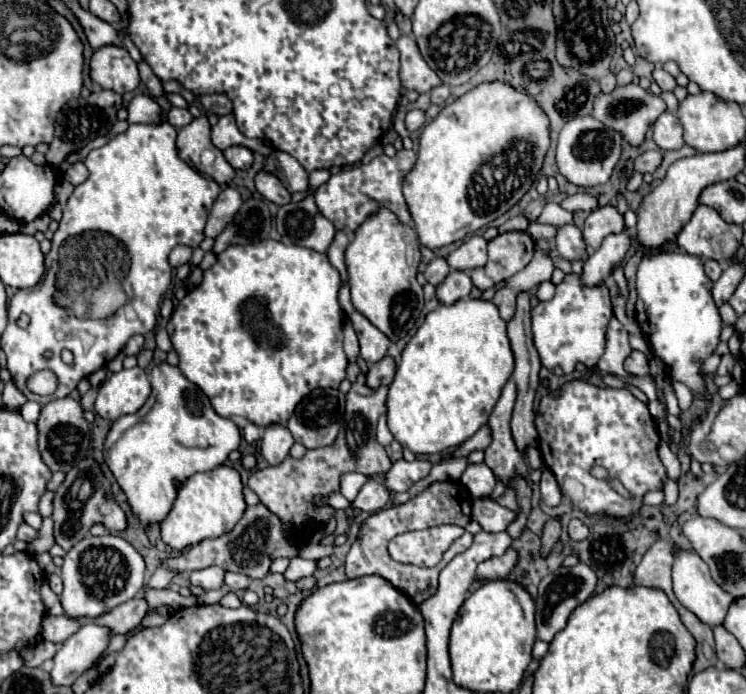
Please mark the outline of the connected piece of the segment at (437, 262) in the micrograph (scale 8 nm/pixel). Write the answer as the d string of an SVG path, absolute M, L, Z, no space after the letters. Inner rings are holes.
M433 258L429 264L427 264L427 270L423 272L425 274L425 280L431 282L433 286L441 284L445 280L445 276L449 274L449 264L445 258Z

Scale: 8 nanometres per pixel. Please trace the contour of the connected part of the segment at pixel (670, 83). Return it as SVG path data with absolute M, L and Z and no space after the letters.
M655 64L655 70L653 70L653 80L661 86L661 90L673 90L677 84L675 84L675 78L663 70L661 64Z

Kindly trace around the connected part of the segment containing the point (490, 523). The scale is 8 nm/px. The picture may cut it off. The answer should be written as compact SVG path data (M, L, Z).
M475 498L471 516L473 516L473 520L477 516L477 522L481 524L481 528L485 532L505 532L509 522L515 518L515 512L499 506L497 502L493 502L489 498Z

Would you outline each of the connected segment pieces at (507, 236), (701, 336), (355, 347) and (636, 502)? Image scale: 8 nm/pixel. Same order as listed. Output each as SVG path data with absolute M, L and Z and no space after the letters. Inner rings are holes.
M505 232L489 242L489 260L485 266L471 270L471 280L479 290L489 290L501 280L521 272L535 250L535 242L525 232Z
M659 252L659 254L645 256L637 268L637 296L639 298L637 298L635 320L643 336L655 350L653 354L665 362L667 374L687 384L697 394L703 394L703 376L699 372L699 366L707 356L715 352L719 334L723 328L719 310L711 298L711 286L713 282L703 272L703 260L699 256L691 256L683 252Z
M349 320L345 322L343 332L345 332L345 342L343 342L343 344L345 344L345 354L347 354L349 362L357 362L357 358L359 358L359 342L357 342L355 330Z
M573 380L561 388L559 398L555 398L553 394L547 394L541 400L535 424L537 424L537 432L539 432L539 450L541 450L543 462L555 474L555 478L561 486L561 492L581 512L585 512L585 514L607 514L613 518L623 518L623 516L629 516L629 514L639 510L641 498L647 490L661 488L661 478L665 476L665 468L657 456L659 434L655 430L655 420L651 418L647 406L643 402L639 402L627 388L597 388L589 382ZM591 466L607 468L609 478L621 480L623 486L629 490L631 498L617 494L611 488L609 480L595 480L589 474Z

